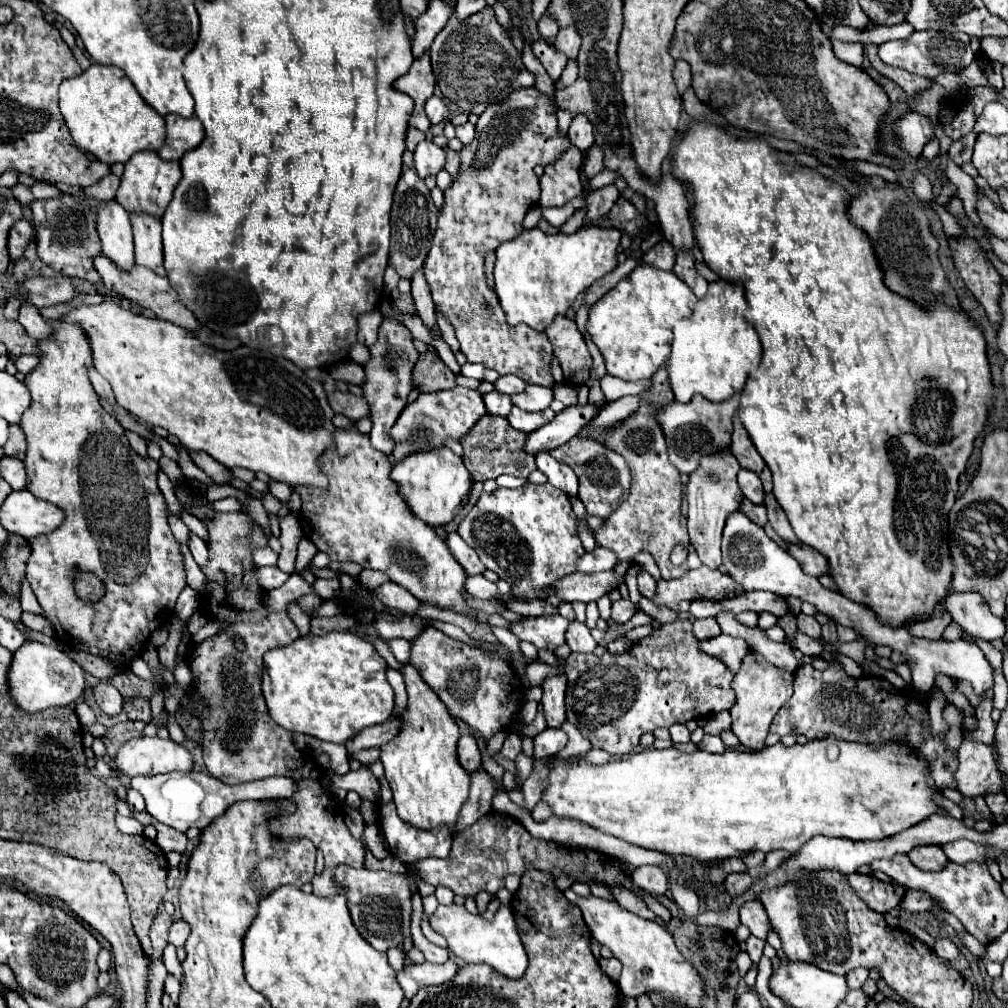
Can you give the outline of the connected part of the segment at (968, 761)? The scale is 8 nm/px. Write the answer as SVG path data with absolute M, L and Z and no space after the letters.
M964 738L958 749L958 760L955 782L965 802L977 794L1001 792L1001 778L991 754L991 746Z

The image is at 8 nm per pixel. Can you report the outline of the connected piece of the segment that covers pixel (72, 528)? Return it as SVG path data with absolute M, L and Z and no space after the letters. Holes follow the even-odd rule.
M47 320L47 324L51 326L51 336L37 340L41 362L25 376L25 386L29 388L33 402L21 416L19 426L27 436L27 456L23 460L29 472L27 490L37 494L37 498L59 506L67 518L51 534L41 534L29 540L31 558L27 560L27 580L63 646L129 668L131 660L141 654L151 632L163 628L173 616L175 600L187 584L183 556L179 552L179 542L173 538L167 524L165 498L157 488L159 464L151 458L141 458L131 450L123 426L101 406L99 396L91 386L87 374L93 366L93 358L85 330L61 320ZM77 570L97 574L105 582L105 598L99 602L79 600L73 592L73 574Z

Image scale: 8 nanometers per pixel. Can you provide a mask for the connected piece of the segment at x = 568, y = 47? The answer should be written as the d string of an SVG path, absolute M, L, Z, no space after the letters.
M561 28L557 38L555 38L555 42L553 42L553 46L559 52L563 52L569 60L575 60L577 52L581 48L581 38L579 38L579 34L573 28Z

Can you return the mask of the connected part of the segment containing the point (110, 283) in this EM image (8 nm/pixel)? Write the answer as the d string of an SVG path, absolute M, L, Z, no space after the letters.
M97 254L93 258L95 262L95 268L99 272L99 276L103 278L103 284L109 292L115 292L123 298L129 298L133 300L135 304L139 304L141 308L149 308L157 314L157 318L163 318L163 320L169 320L177 326L183 326L183 328L189 328L191 332L195 332L199 328L199 322L195 320L195 316L179 302L177 298L177 292L173 290L173 286L169 286L169 280L167 278L161 278L157 274L153 274L153 270L145 268L145 266L133 266L131 270L121 270L115 262L109 262L109 258L105 258L103 254Z

